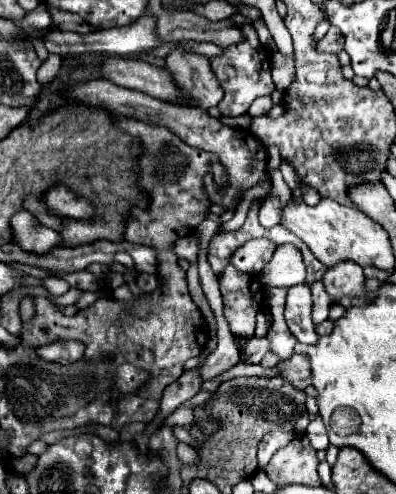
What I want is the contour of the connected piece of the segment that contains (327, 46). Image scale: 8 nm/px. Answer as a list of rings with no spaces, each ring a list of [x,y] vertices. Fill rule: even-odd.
[[[330,26],[330,30],[326,32],[326,36],[322,40],[318,40],[316,44],[316,50],[318,52],[332,52],[332,54],[338,54],[344,46],[344,40],[342,40],[342,32],[336,28],[336,26]]]

